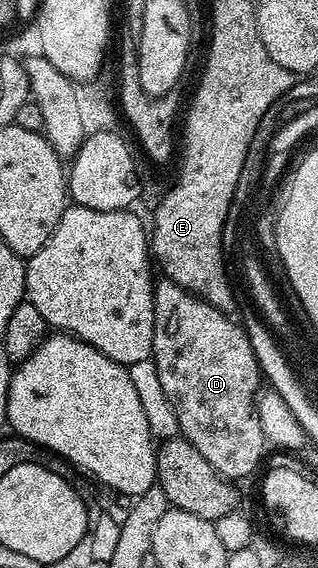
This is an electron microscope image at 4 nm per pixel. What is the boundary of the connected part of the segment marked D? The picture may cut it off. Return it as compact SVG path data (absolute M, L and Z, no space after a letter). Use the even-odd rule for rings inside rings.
M163 277L157 283L154 291L154 352L152 359L156 366L156 372L159 373L160 385L164 390L164 396L168 398L174 409L181 437L186 438L193 446L196 446L200 454L204 456L204 460L208 460L208 464L211 464L212 468L216 468L222 478L230 482L236 482L236 479L248 477L257 468L264 448L266 449L266 441L263 436L263 429L260 428L258 423L258 415L255 408L257 396L262 386L259 362L256 360L252 346L246 338L245 329L239 323L237 326L236 323L230 321L234 320L231 320L216 307L208 305L202 299L195 298L192 294L187 294L170 278Z

